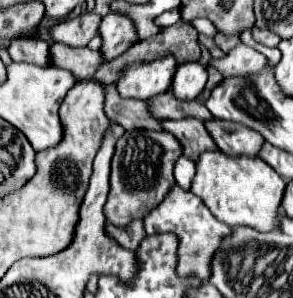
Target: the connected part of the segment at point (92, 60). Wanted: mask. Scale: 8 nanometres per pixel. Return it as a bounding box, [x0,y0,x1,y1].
[50,44,102,80]

